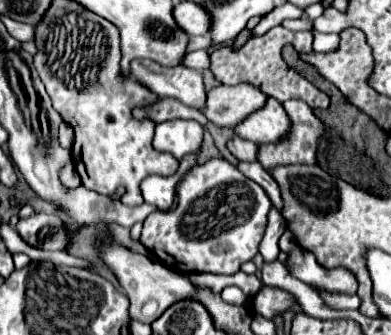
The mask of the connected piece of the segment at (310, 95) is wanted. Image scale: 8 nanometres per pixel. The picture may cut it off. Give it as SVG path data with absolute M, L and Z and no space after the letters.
M274 26L264 36L251 37L240 48L218 46L216 50L212 50L212 56L210 56L212 66L210 66L210 70L214 72L214 76L222 84L228 84L228 86L250 82L250 84L258 86L260 90L264 90L268 96L276 98L278 102L286 102L290 98L298 98L298 100L304 100L310 108L328 108L330 98L324 92L320 92L314 84L308 82L304 76L300 76L296 70L292 70L284 62L284 58L280 54L286 44L292 44L300 52L310 52L312 50L312 40L314 40L312 32L290 32L284 26Z

